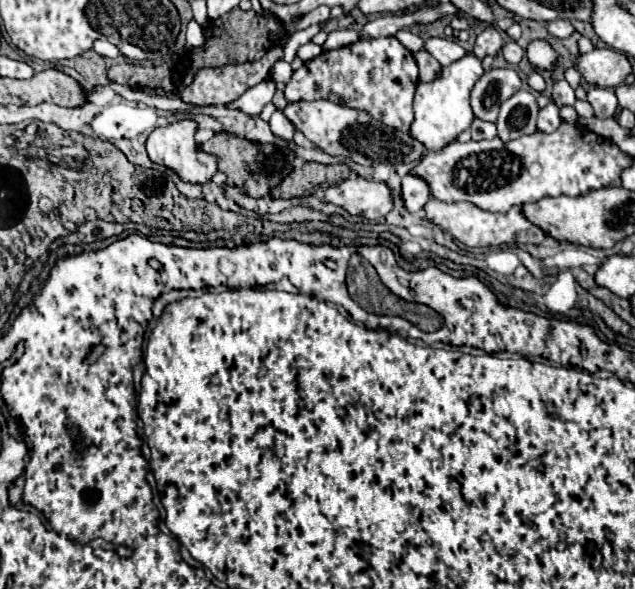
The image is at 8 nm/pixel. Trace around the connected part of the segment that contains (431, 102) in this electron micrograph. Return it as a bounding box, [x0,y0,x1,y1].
[411,54,483,152]

